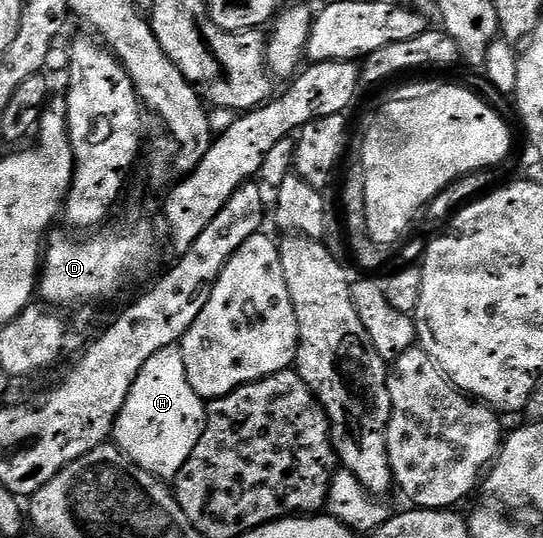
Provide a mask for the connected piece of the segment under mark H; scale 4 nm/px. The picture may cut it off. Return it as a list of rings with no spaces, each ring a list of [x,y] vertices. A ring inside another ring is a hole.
[[[176,345],[153,353],[145,361],[145,369],[133,381],[133,389],[129,389],[129,397],[115,422],[113,442],[136,467],[160,481],[171,481],[181,465],[189,461],[189,453],[197,449],[206,424],[207,403],[189,385],[183,349]]]

